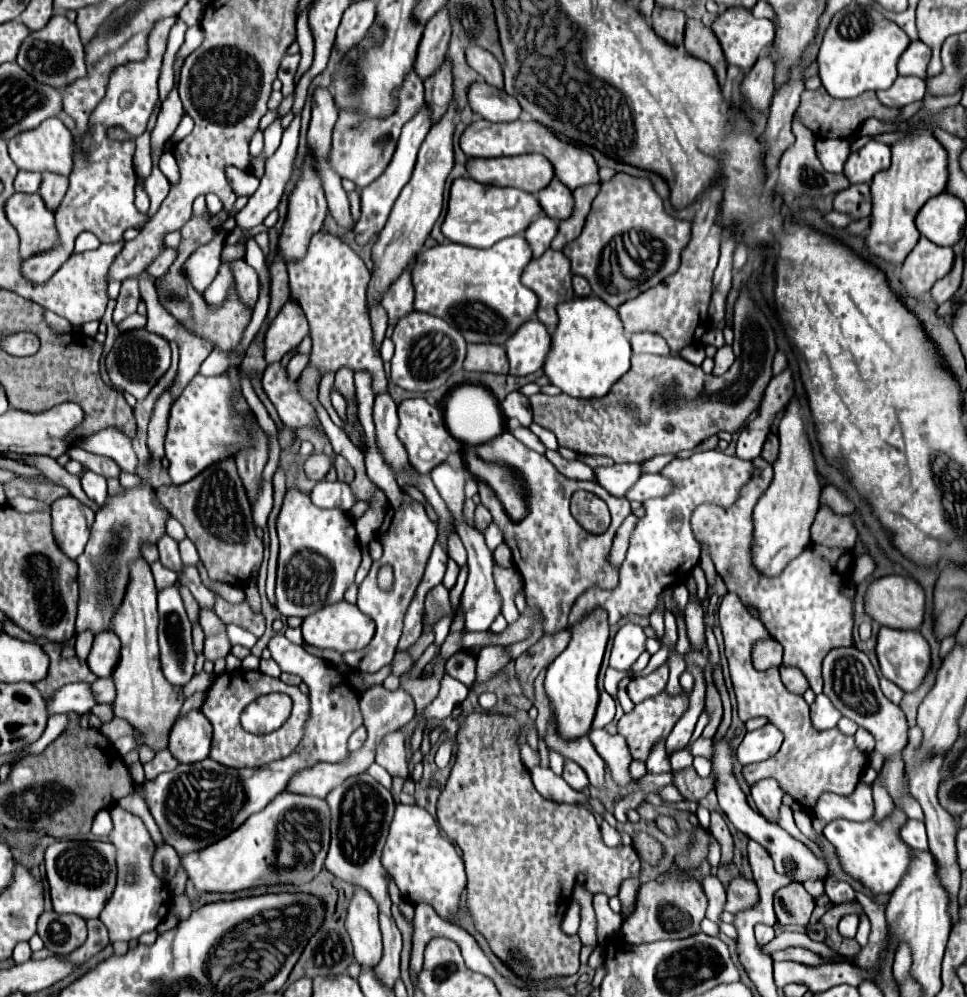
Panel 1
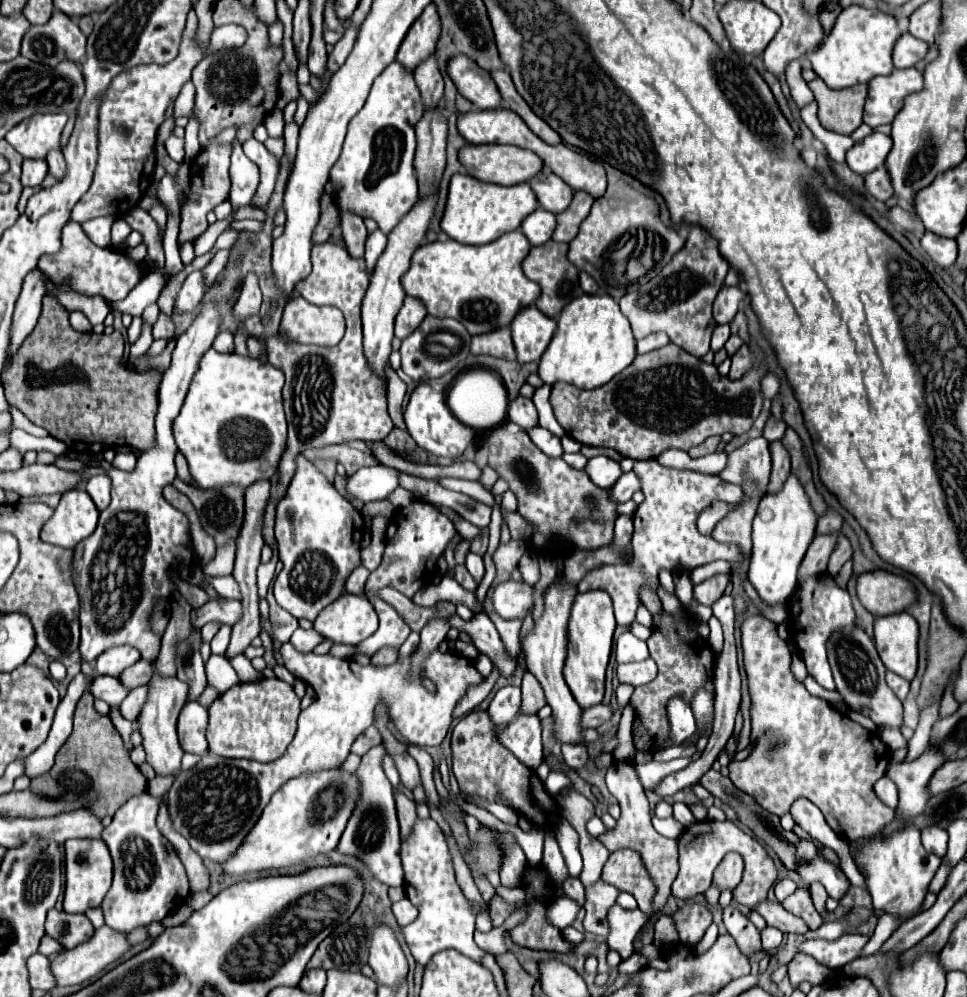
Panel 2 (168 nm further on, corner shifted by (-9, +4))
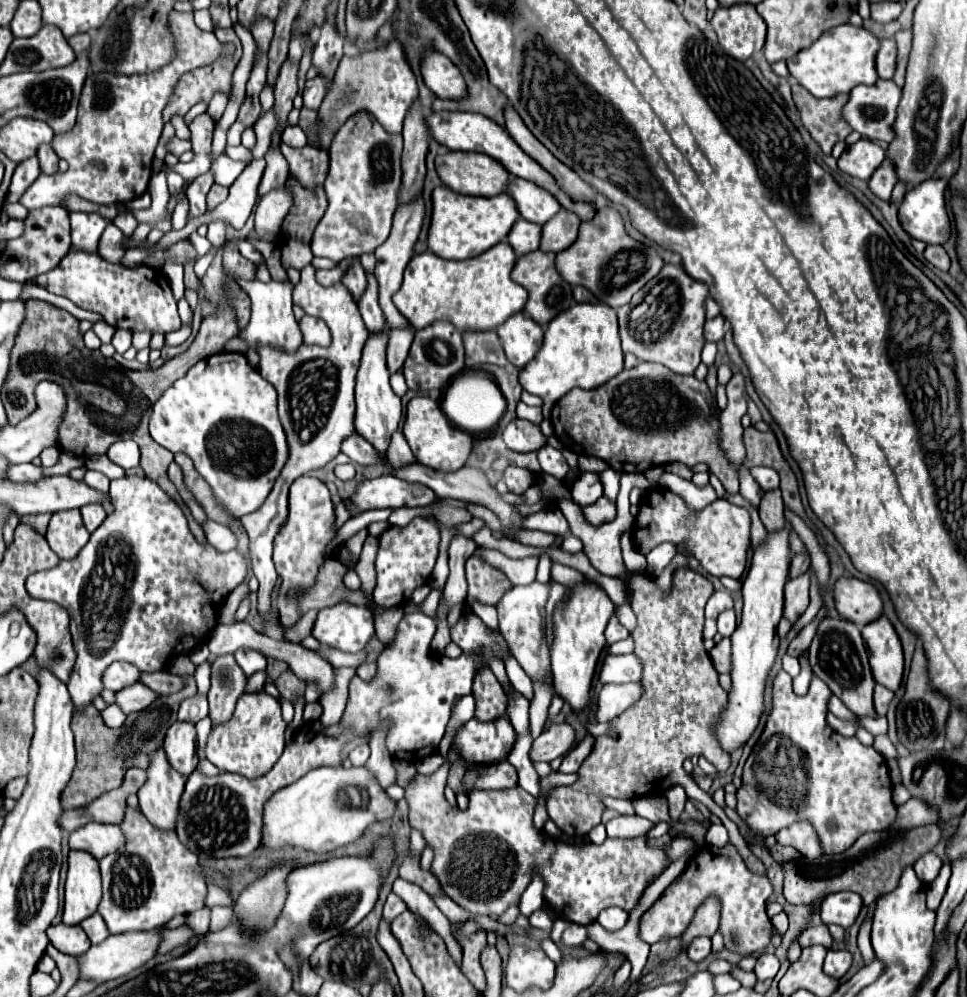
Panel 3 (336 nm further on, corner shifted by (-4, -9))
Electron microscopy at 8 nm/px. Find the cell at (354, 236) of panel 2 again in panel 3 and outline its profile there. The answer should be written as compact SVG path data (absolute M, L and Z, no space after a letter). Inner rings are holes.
M355 263L351 265L351 269L345 273L343 277L343 285L349 289L349 293L359 301L359 297L363 295L363 289L367 287L367 277L365 277L365 271L361 267L361 263Z

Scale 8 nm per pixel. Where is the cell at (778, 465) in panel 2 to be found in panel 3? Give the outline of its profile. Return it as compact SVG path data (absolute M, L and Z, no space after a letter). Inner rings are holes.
M779 489L765 493L765 497L761 499L761 505L759 505L759 517L769 533L783 529L785 517L783 517L783 499L781 499Z

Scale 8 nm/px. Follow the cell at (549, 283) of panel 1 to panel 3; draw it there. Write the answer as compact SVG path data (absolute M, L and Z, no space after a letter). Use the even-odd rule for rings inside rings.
M533 251L515 261L515 267L511 271L511 279L519 285L523 285L529 293L529 299L525 303L525 313L539 325L547 325L553 317L563 313L573 305L573 295L571 295L571 285L563 281L563 277L555 269L555 253L543 253L543 251Z

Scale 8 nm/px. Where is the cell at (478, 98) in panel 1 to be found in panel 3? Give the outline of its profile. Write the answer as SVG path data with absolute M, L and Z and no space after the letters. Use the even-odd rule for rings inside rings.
M427 45L427 53L423 53L421 75L425 85L441 99L461 99L467 95L467 87L459 69L451 65L447 57L435 53L431 45Z

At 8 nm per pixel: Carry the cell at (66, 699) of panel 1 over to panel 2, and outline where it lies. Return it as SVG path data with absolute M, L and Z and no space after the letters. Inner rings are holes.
M96 676L92 680L90 692L94 698L100 698L110 706L120 706L120 702L128 696L128 690L120 684L118 678L112 678L112 676Z

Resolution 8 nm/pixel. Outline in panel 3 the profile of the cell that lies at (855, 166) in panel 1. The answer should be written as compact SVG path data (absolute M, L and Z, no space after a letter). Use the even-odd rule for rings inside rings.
M859 139L843 151L843 155L839 157L839 169L843 173L849 173L851 177L869 179L883 159L885 151L877 143L869 139Z

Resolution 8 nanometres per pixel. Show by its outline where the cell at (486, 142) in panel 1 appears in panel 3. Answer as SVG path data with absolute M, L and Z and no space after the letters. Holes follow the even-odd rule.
M431 113L427 117L427 125L431 125L431 137L453 149L453 151L477 151L477 153L485 153L489 157L493 157L495 161L499 161L507 171L509 175L515 175L515 177L521 177L521 179L527 179L527 181L533 181L535 185L541 185L543 189L547 189L563 209L567 211L575 211L575 215L581 219L581 221L589 221L595 217L595 207L589 205L589 203L575 203L569 199L567 193L563 193L557 185L555 185L555 179L537 163L533 161L513 139L511 135L499 127L495 121L479 115L479 113Z

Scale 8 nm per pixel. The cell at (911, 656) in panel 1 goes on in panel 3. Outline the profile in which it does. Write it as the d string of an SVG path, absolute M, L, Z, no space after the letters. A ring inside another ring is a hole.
M885 615L861 629L869 649L869 665L879 685L897 691L903 679L903 649L899 637Z

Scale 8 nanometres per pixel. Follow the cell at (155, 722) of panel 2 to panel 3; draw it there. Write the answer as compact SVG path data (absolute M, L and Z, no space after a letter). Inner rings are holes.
M157 749L147 769L147 783L139 789L139 807L155 827L163 831L175 831L179 813L179 799L185 787L185 777L171 769L163 749Z

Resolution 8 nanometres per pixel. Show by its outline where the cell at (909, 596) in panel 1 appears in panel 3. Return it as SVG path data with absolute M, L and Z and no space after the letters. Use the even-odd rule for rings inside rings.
M855 577L837 579L833 585L833 601L839 615L853 621L857 627L875 621L875 617L883 613L883 603L877 589Z

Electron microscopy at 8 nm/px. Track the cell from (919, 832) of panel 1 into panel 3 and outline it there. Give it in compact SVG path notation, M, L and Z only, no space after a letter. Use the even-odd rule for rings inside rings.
M925 853L923 857L919 857L913 865L913 871L917 873L917 877L923 881L923 885L929 885L937 875L939 875L939 869L941 869L943 861L935 855L935 853Z

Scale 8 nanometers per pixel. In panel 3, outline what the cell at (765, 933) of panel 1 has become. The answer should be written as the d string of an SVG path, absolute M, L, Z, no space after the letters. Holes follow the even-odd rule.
M763 953L759 959L757 959L757 967L755 967L755 975L759 981L767 981L767 979L773 979L779 971L779 959L775 955L769 955L769 953Z

